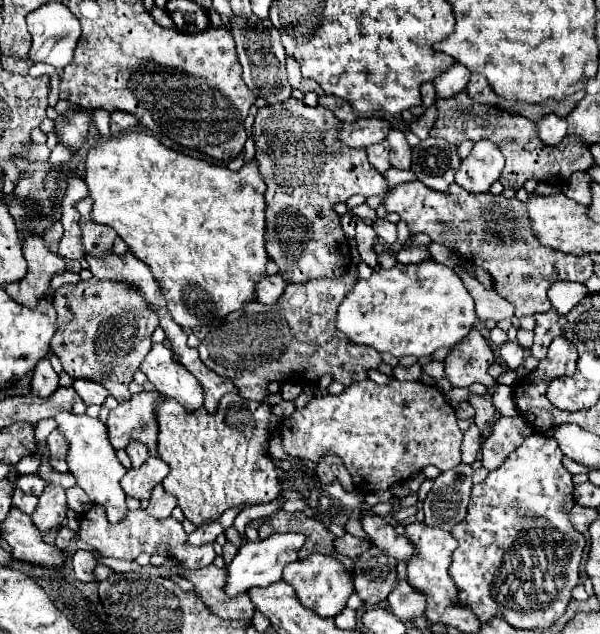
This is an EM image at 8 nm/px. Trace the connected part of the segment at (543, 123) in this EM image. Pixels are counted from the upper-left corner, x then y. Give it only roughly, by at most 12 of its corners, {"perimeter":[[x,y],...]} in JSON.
{"perimeter":[[555,113],[543,115],[537,135],[557,145],[567,135],[567,123]]}

